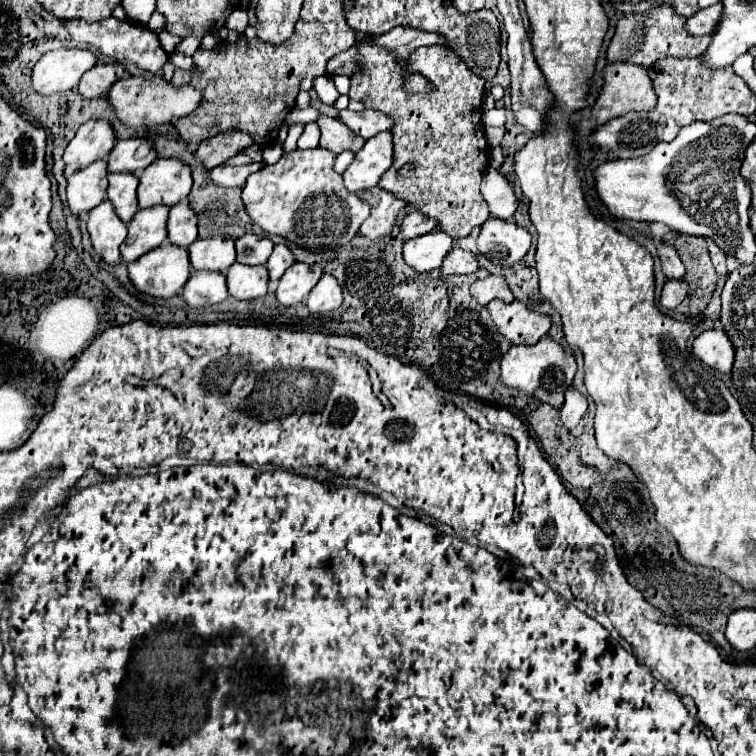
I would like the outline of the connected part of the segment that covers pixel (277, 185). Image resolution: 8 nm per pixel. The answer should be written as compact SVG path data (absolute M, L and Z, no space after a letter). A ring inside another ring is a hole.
M322 147L306 151L296 149L284 153L278 163L264 165L260 171L252 173L242 189L242 199L252 221L266 233L294 241L312 253L338 249L352 241L362 221L370 215L370 205L344 187L342 175L334 171L334 161L336 155ZM326 193L340 193L338 203L324 201ZM326 203L328 209L324 209Z

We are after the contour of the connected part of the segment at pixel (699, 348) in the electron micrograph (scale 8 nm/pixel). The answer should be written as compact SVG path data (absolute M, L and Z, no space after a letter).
M708 329L702 331L694 343L692 353L710 369L718 373L730 373L734 349L722 329Z

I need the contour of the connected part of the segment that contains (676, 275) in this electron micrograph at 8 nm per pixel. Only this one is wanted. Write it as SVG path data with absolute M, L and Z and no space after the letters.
M662 243L658 247L658 257L662 263L662 271L668 279L684 279L684 265L678 257L678 253L670 247L670 243Z

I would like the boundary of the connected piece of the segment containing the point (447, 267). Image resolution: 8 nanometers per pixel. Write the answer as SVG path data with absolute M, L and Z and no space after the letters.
M454 245L440 265L440 275L448 277L452 273L474 273L476 269L478 269L476 257L470 251L464 251L458 245Z

